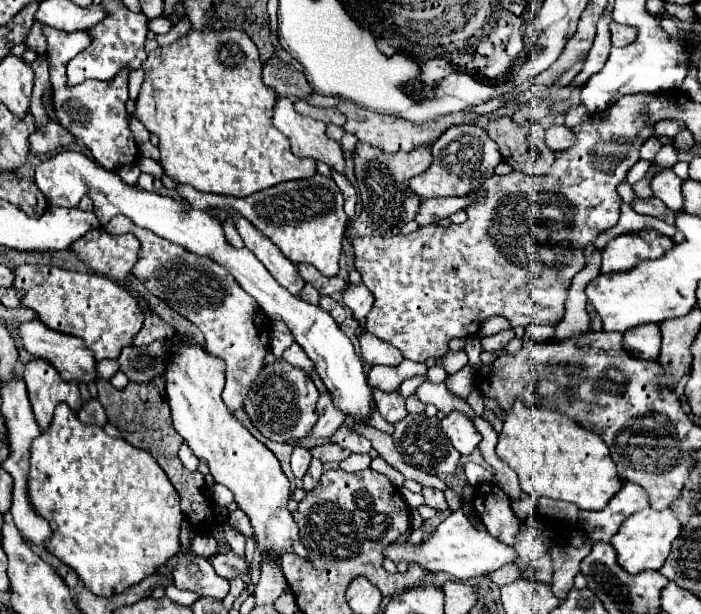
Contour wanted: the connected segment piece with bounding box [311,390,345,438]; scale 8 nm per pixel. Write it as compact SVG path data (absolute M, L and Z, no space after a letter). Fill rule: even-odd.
M325 390L319 398L319 420L311 432L311 436L315 438L327 438L331 434L337 432L339 426L343 426L345 416L341 412L337 412L337 406L333 402L333 396L329 394L329 390Z

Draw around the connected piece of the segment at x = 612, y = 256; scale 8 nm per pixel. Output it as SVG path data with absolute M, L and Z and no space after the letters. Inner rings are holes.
M623 234L611 240L601 258L601 272L625 272L637 266L637 262L645 262L649 258L661 258L665 250L673 246L671 238L663 234L641 236L641 234Z

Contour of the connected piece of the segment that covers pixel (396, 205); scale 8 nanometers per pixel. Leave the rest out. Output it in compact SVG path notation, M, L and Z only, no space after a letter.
M357 144L353 152L355 162L355 176L357 176L357 188L361 194L361 214L349 224L347 238L353 242L357 236L395 236L407 224L415 218L417 208L421 204L419 196L409 190L409 178L421 174L421 170L427 170L431 164L431 150L417 148L409 154L397 152L397 154L385 154L381 150L375 150L365 144Z

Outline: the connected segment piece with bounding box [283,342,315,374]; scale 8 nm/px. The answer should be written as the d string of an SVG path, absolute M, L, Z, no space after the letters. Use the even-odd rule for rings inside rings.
M293 342L285 352L283 352L283 360L287 360L289 364L305 370L307 374L315 374L315 366L309 362L309 356L301 350L301 346L297 346L297 342Z

